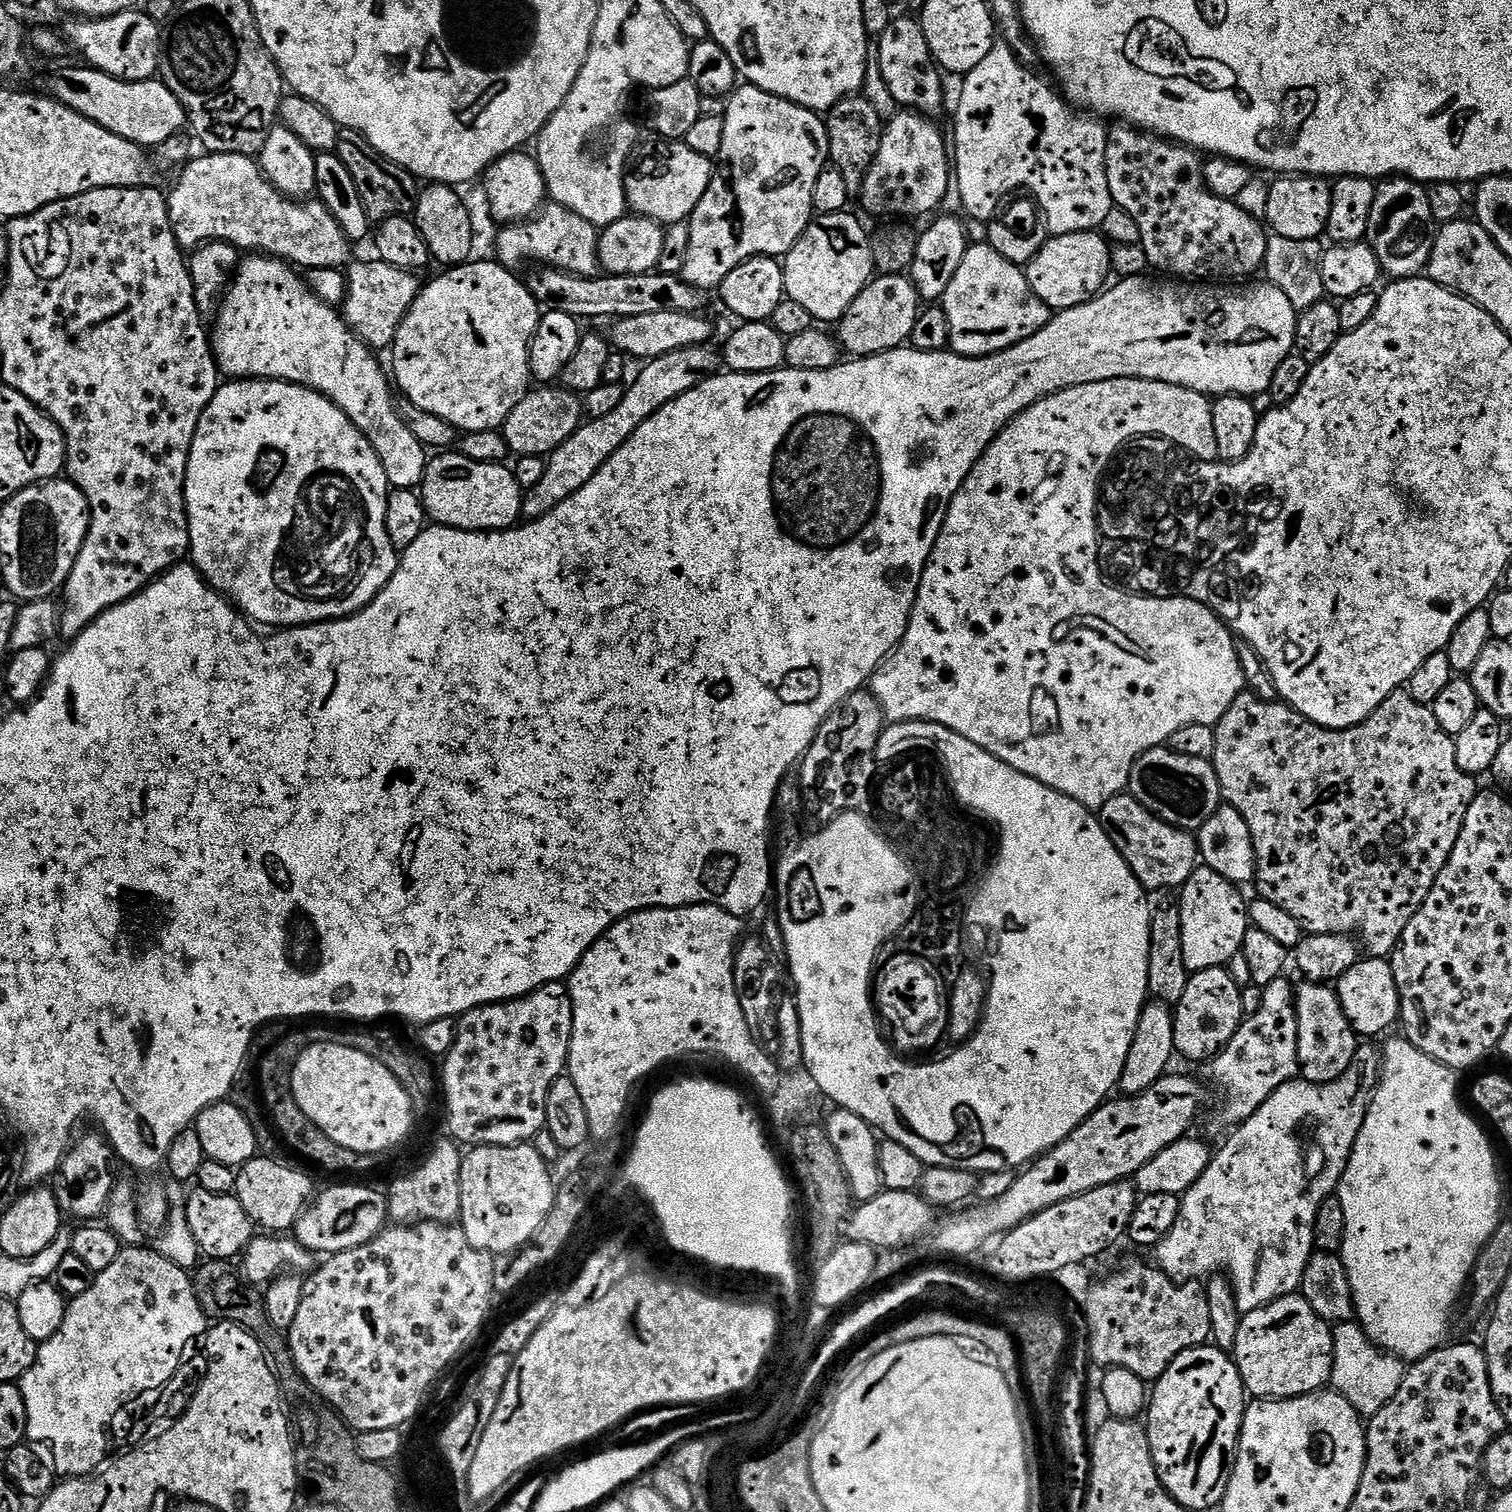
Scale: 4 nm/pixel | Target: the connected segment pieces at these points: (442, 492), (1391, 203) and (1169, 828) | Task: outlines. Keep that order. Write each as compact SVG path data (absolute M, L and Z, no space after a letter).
M448 450L443 454L436 454L429 459L424 471L424 481L421 482L418 495L427 519L433 525L442 528L457 528L463 532L502 532L517 523L520 516L520 507L524 500L522 489L511 467L503 468L499 462L472 461L461 456L456 450Z
M1390 176L1376 184L1376 197L1370 210L1367 239L1385 277L1419 277L1427 269L1428 260L1432 256L1431 247L1420 247L1429 243L1433 232L1434 221L1430 214L1430 198L1425 185L1408 176Z
M1130 794L1111 796L1098 810L1098 819L1106 838L1114 842L1118 854L1145 889L1173 888L1179 890L1198 866L1198 840L1193 833L1183 832L1165 820L1159 820Z

